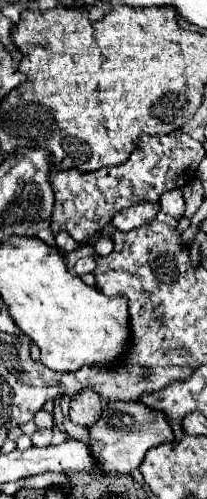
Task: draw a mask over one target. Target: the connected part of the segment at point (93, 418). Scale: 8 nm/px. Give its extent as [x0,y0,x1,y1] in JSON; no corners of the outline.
[70,391,102,427]

